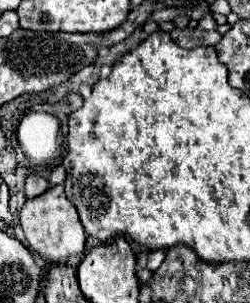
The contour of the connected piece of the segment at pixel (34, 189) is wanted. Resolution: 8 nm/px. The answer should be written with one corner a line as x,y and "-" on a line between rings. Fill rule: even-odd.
29,175
27,179
25,179
25,195
27,195
27,199
33,199
33,197
39,197
43,191
47,191
51,185
49,185
49,181
45,179
45,177
41,177
41,175

